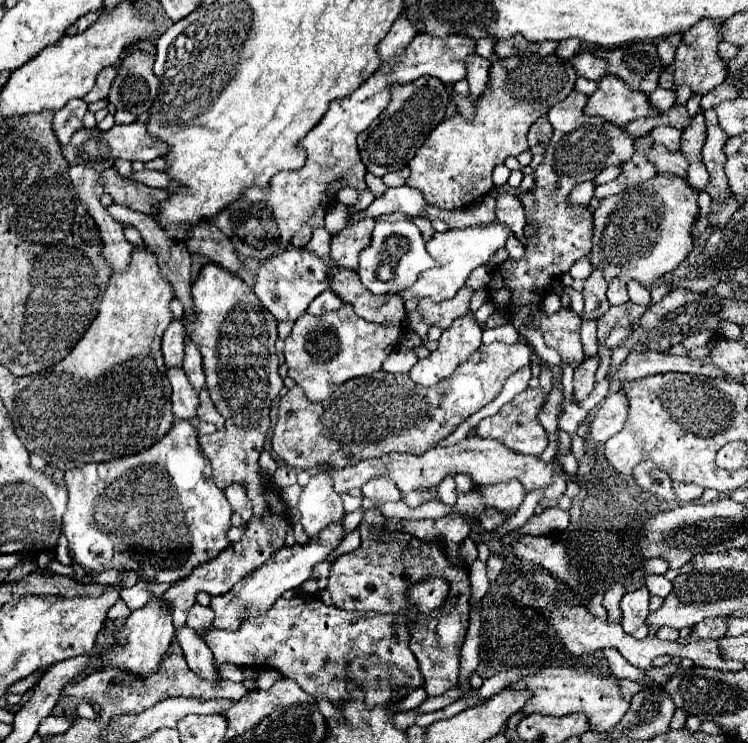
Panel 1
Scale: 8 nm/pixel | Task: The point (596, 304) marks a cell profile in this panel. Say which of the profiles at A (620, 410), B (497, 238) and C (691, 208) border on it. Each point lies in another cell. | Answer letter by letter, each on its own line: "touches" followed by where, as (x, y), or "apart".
A: apart
B: apart
C: touches (601, 273)

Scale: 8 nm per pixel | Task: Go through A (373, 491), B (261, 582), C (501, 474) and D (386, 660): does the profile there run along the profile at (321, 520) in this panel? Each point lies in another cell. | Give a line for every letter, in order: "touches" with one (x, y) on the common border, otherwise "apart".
A: apart
B: touches (326, 528)
C: touches (331, 479)
D: apart

